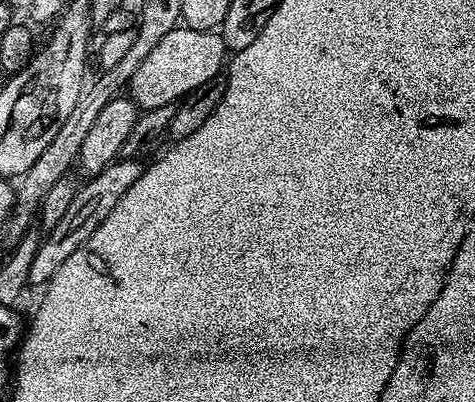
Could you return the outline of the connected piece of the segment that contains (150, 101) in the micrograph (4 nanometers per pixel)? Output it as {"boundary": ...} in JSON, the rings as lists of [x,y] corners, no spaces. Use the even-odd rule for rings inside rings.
{"boundary":[[[183,24],[166,32],[166,37],[142,60],[138,72],[128,82],[133,102],[141,111],[179,103],[190,92],[202,88],[217,77],[226,66],[226,47],[219,33],[211,30],[192,30]],[[225,54],[225,58],[224,58]]]}

